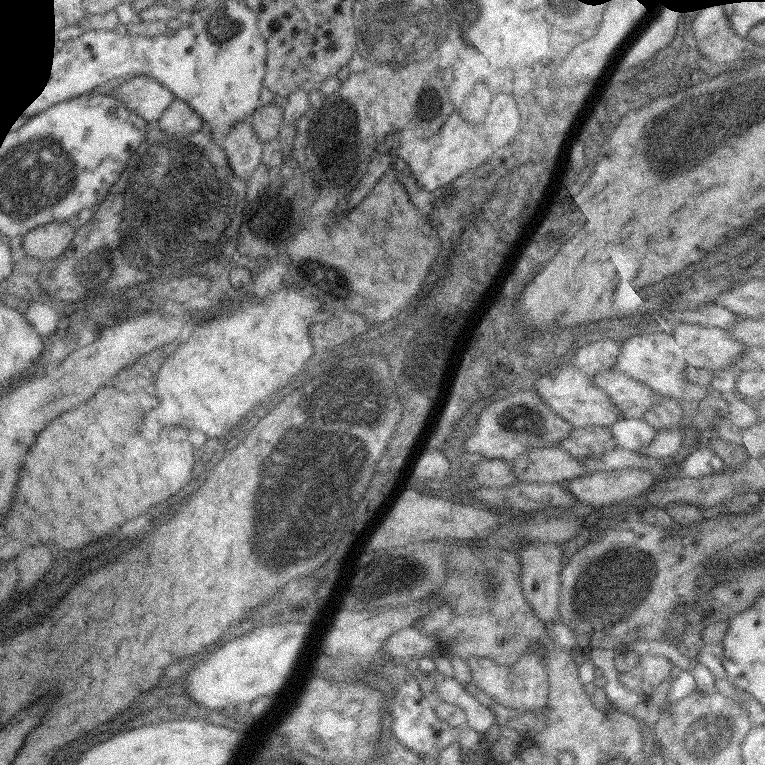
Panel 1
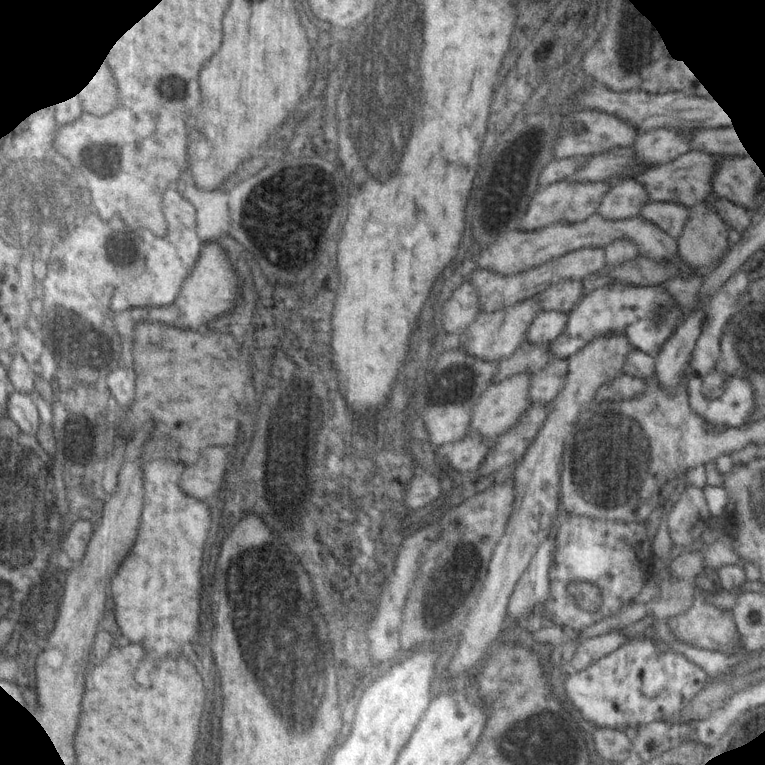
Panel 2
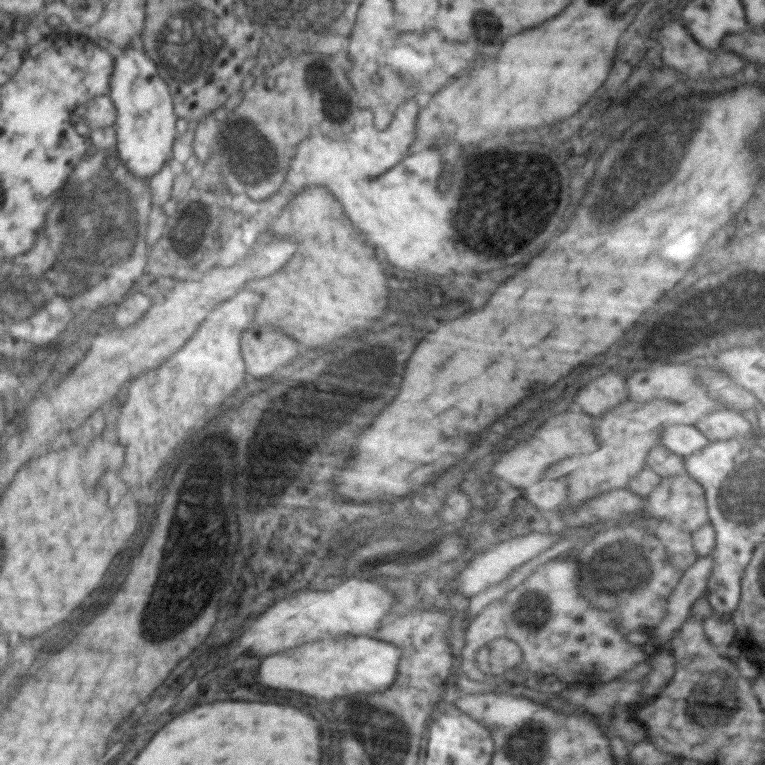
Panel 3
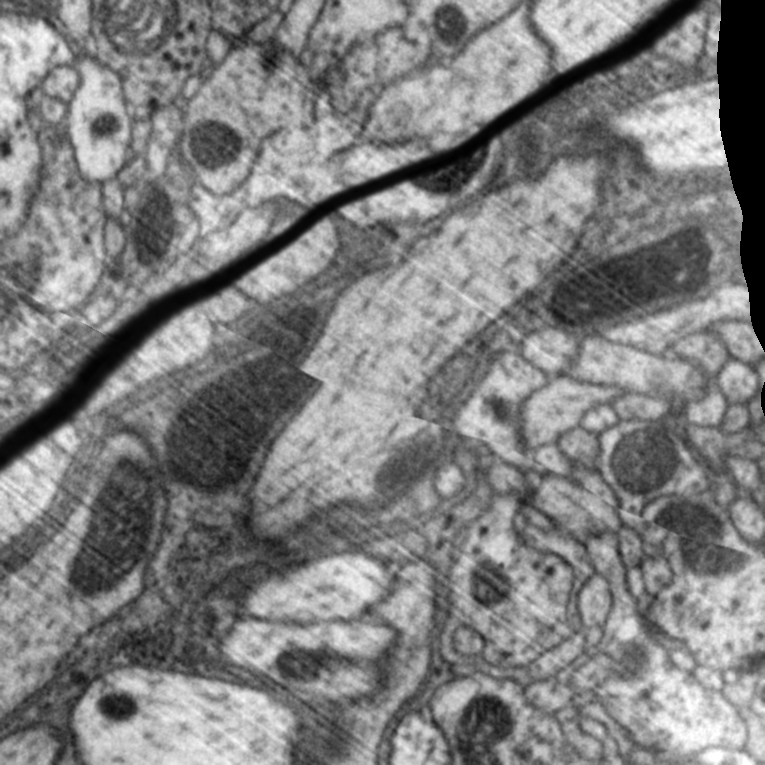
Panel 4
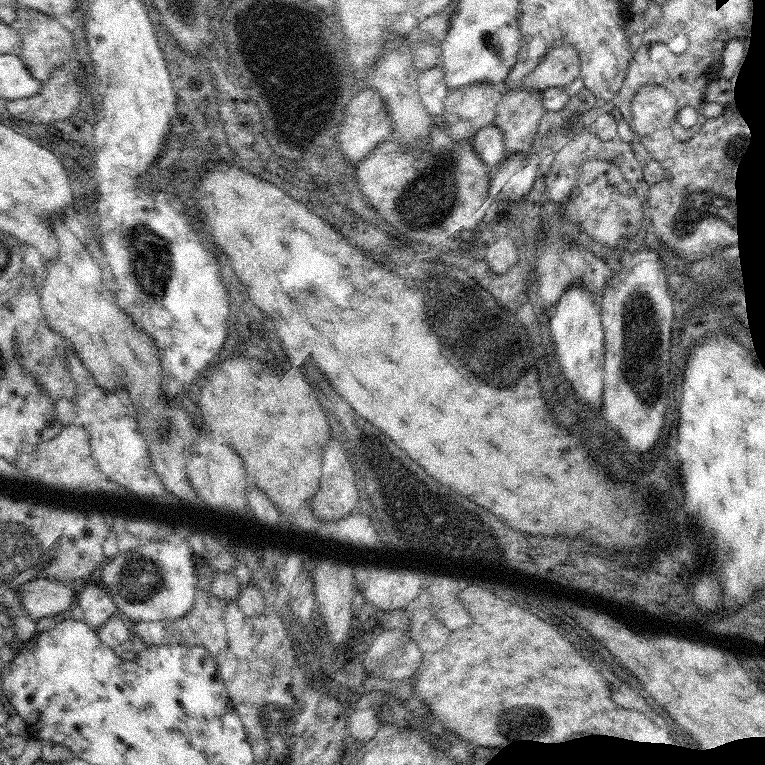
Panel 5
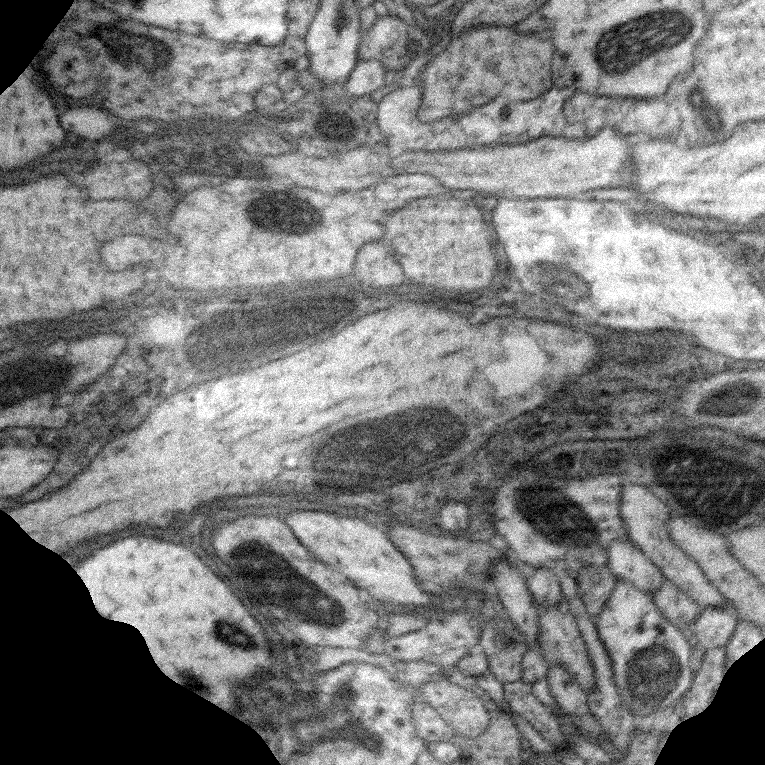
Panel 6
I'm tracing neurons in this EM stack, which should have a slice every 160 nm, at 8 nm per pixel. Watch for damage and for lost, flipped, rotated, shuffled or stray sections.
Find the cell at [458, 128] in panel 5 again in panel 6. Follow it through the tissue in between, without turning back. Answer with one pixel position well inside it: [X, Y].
[596, 587]

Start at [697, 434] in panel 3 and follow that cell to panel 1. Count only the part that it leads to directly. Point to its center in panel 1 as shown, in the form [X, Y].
[633, 435]

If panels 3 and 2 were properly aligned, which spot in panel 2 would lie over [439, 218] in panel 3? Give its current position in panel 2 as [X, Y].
[260, 270]

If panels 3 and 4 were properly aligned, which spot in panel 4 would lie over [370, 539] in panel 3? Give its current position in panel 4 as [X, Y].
[335, 499]

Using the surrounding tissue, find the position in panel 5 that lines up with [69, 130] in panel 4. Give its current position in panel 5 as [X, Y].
[130, 616]

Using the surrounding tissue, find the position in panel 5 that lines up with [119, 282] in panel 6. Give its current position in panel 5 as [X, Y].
[498, 594]

